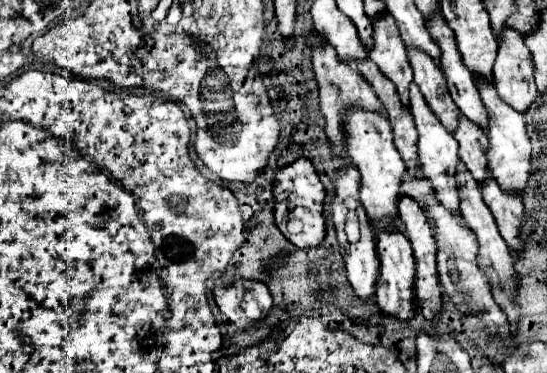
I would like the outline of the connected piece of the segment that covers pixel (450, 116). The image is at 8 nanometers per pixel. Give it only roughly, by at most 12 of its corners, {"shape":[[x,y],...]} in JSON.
{"shape":[[408,49],[414,81],[452,133],[456,103],[428,53]]}

